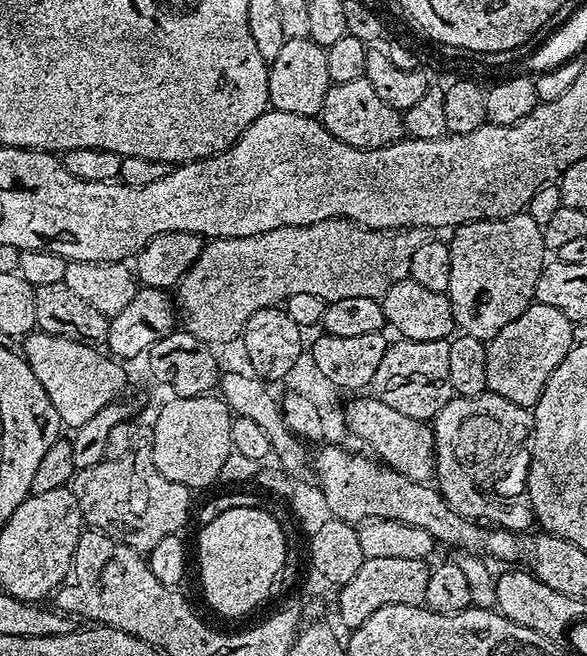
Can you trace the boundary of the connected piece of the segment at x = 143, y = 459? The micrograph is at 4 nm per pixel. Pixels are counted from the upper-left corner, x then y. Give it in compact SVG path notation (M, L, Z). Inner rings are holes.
M129 456L103 460L92 468L81 468L72 477L70 483L74 498L78 498L80 513L89 529L111 536L117 544L130 546L135 552L146 554L162 542L162 538L183 533L184 523L188 520L188 511L193 511L193 489L182 486L178 482L170 482L170 478L162 478L158 466L154 466L154 458L148 456Z

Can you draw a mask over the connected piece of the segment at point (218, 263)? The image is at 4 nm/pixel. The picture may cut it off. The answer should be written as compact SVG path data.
M327 220L310 226L275 228L266 234L246 238L208 240L200 251L196 265L178 285L183 327L205 344L217 346L230 343L235 336L237 339L243 333L246 322L250 322L258 310L283 305L294 294L318 294L318 298L326 302L342 298L380 300L386 290L394 286L394 282L409 279L410 258L414 258L414 250L418 250L425 239L425 233L420 230L374 232L350 220Z

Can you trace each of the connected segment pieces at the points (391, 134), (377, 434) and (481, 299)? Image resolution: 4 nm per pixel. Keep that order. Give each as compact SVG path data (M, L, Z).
M363 78L330 85L318 119L330 134L334 134L334 138L355 148L384 148L405 135L401 113L386 106L386 102L374 94L374 86Z
M360 394L344 408L344 424L356 435L357 441L372 447L375 459L411 480L428 482L433 479L436 467L436 447L432 429L423 420L406 418L398 410L371 394Z
M527 211L515 212L501 220L472 220L459 225L451 233L448 244L450 250L450 286L448 301L452 303L452 313L456 327L465 336L473 336L482 341L494 339L502 326L510 326L518 314L522 314L534 302L538 274L546 263L544 229Z

